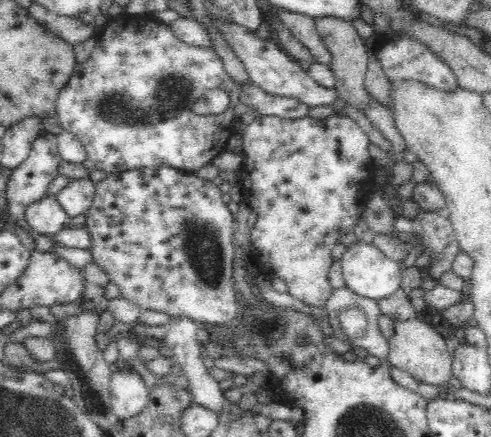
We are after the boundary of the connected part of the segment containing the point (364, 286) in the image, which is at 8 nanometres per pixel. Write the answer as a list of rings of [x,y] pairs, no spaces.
[[[358,241],[351,246],[346,246],[346,252],[342,254],[341,267],[343,270],[346,287],[352,292],[374,301],[387,298],[401,288],[401,270],[398,263],[388,258],[377,246]]]

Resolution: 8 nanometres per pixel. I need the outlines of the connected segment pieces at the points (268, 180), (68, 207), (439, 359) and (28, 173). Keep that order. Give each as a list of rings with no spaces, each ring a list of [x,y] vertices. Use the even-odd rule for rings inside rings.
[[[337,114],[330,115],[325,119],[315,119],[306,115],[302,118],[290,119],[280,118],[276,115],[259,115],[251,124],[248,124],[242,133],[243,154],[245,159],[238,173],[238,185],[244,189],[244,194],[248,198],[248,204],[251,211],[257,214],[257,220],[254,227],[250,229],[251,246],[254,250],[260,252],[258,258],[258,266],[251,266],[259,274],[280,278],[286,282],[288,293],[296,300],[300,300],[305,305],[312,307],[323,308],[326,305],[326,300],[330,298],[332,290],[334,290],[328,280],[328,272],[333,262],[332,249],[335,244],[338,244],[342,236],[350,234],[352,226],[359,218],[359,204],[356,203],[358,196],[364,192],[364,186],[368,184],[368,180],[372,178],[372,168],[370,168],[370,155],[368,153],[368,145],[371,142],[368,140],[368,135],[360,129],[356,121],[350,117],[340,116]]]
[[[89,177],[73,179],[54,197],[66,211],[68,218],[84,214],[93,203],[95,185]]]
[[[410,319],[395,322],[394,334],[388,339],[389,354],[388,363],[391,366],[405,370],[412,378],[424,384],[434,386],[449,383],[453,376],[451,364],[453,362],[452,352],[447,348],[445,340],[438,331],[430,324]]]
[[[42,132],[33,140],[33,148],[29,152],[26,160],[22,164],[19,164],[15,169],[11,169],[10,177],[7,179],[5,195],[7,200],[7,209],[9,214],[14,218],[17,226],[21,227],[23,231],[27,231],[34,242],[36,248],[42,252],[53,252],[56,248],[55,242],[45,234],[38,234],[34,232],[26,220],[24,220],[25,208],[36,202],[36,200],[42,200],[44,197],[48,197],[48,186],[50,182],[60,175],[58,166],[62,162],[58,147],[57,147],[57,135],[50,132]]]

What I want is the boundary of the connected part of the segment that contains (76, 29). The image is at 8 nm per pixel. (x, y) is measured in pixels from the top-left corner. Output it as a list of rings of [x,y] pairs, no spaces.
[[[32,2],[27,10],[32,18],[55,32],[68,44],[74,45],[78,42],[84,42],[90,37],[95,37],[98,32],[93,24],[84,24],[78,17],[74,16],[58,16],[53,12],[48,12],[44,6],[35,2]]]

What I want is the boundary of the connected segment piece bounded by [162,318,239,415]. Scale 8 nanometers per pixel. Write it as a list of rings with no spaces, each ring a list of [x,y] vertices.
[[[171,318],[168,325],[166,325],[166,337],[162,342],[174,353],[171,359],[180,364],[182,373],[184,373],[189,380],[188,389],[191,391],[198,405],[202,405],[204,408],[220,415],[238,411],[238,402],[234,403],[226,399],[226,397],[222,395],[223,391],[218,387],[219,382],[208,373],[208,369],[203,363],[205,352],[203,348],[198,345],[196,330],[198,330],[197,323],[190,318]]]

